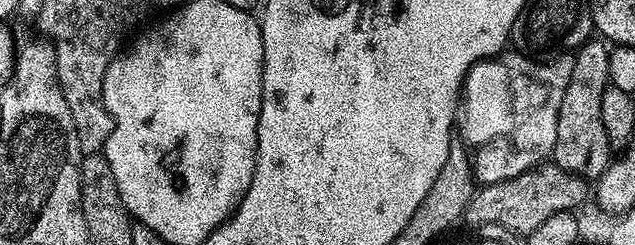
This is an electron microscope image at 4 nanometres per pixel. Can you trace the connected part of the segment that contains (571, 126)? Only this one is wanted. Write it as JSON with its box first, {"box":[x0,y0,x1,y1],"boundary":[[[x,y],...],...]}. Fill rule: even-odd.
{"box":[551,41,611,180],"boundary":[[[585,41],[572,55],[571,80],[567,80],[567,92],[563,92],[563,104],[559,104],[559,124],[555,132],[555,148],[551,155],[556,166],[563,168],[575,178],[586,180],[601,178],[611,161],[611,147],[607,140],[607,132],[603,128],[603,92],[609,86],[610,47],[604,41],[593,41]]]}

